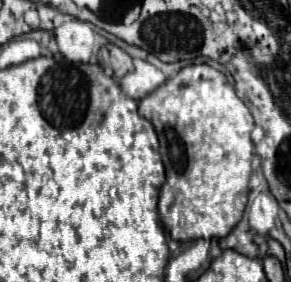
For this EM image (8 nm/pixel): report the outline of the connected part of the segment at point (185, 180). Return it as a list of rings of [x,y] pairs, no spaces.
[[[187,65],[175,77],[167,79],[159,89],[139,101],[139,115],[147,117],[159,137],[159,153],[167,181],[159,191],[161,222],[171,239],[187,243],[193,239],[227,237],[227,233],[241,221],[247,195],[253,161],[253,115],[247,105],[235,95],[227,77],[209,65]]]

